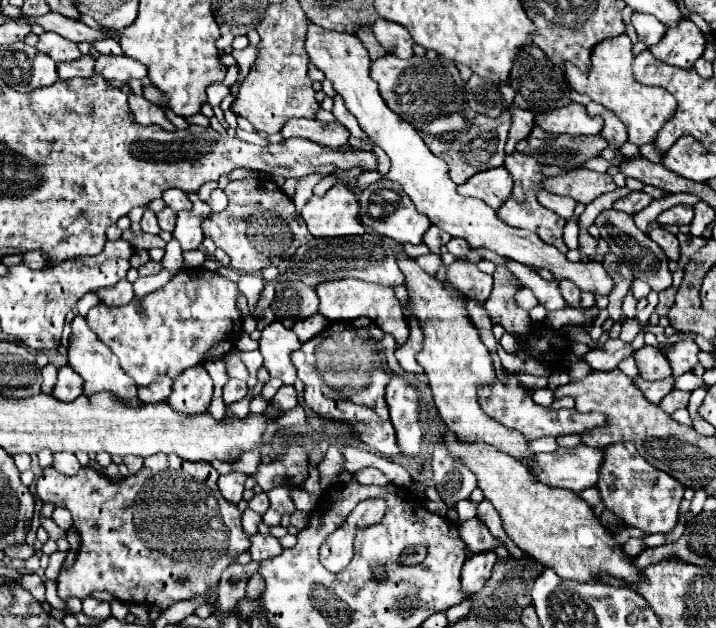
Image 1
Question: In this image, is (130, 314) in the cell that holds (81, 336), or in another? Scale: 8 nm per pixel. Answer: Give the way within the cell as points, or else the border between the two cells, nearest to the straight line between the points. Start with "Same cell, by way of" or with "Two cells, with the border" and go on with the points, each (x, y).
Two cells, with the border (85, 317), (90, 330), (102, 344), (110, 348), (113, 355), (117, 356), (122, 370), (134, 379), (138, 387)

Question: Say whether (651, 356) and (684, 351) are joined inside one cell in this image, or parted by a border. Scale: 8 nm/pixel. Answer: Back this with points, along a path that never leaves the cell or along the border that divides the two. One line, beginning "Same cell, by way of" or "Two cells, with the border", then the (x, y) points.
Two cells, with the border (659, 347), (664, 351), (664, 354), (667, 356), (670, 366), (672, 367), (673, 375)

